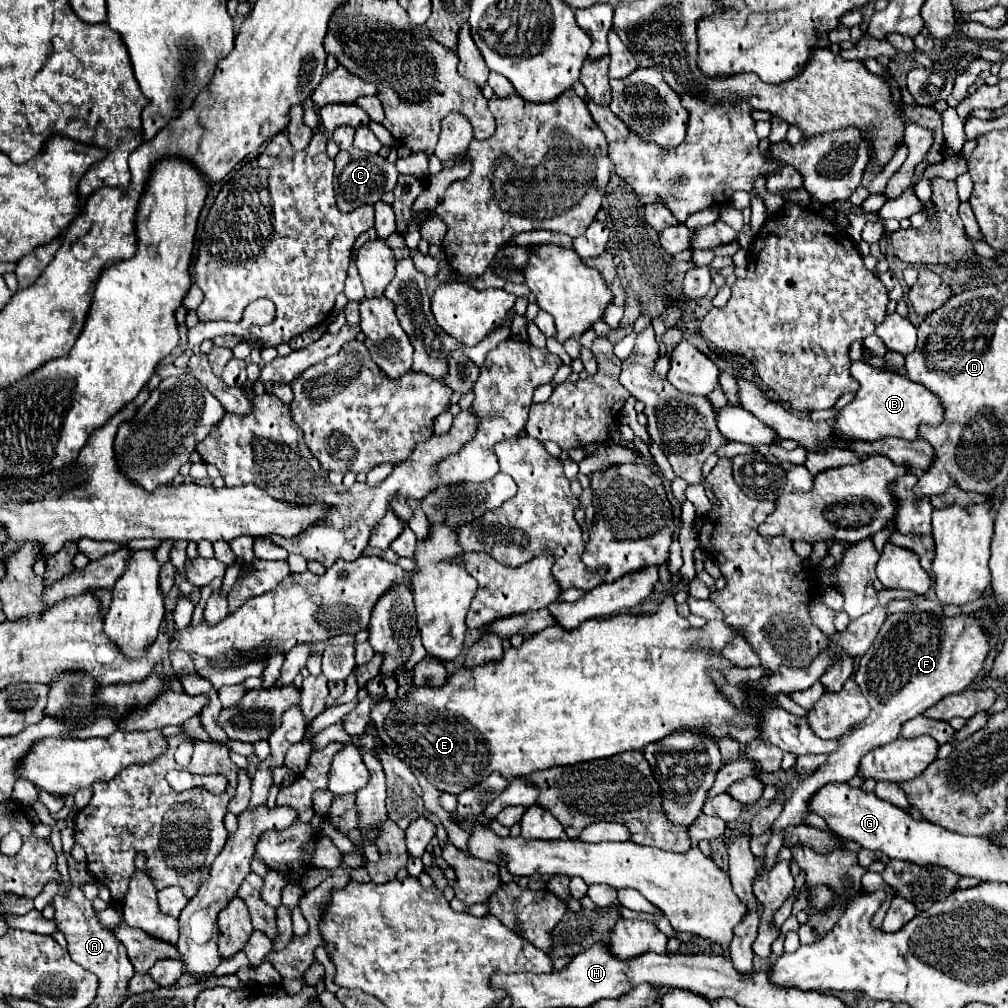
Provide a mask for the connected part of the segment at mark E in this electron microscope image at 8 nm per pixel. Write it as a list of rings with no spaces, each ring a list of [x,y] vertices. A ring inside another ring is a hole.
[[[667,595],[661,601],[659,609],[653,615],[641,617],[641,615],[623,615],[623,613],[617,613],[617,615],[609,615],[609,617],[603,617],[603,619],[583,621],[573,631],[565,631],[563,627],[553,625],[553,627],[547,627],[547,629],[535,633],[533,637],[527,637],[521,647],[509,647],[499,661],[489,661],[489,663],[477,665],[477,667],[457,667],[447,677],[447,681],[441,687],[433,687],[433,685],[417,687],[413,683],[411,685],[411,691],[405,697],[397,699],[395,705],[393,705],[393,709],[391,709],[391,713],[387,715],[387,719],[385,719],[385,733],[411,759],[411,767],[417,769],[421,775],[425,775],[431,785],[435,785],[439,791],[455,793],[455,795],[459,795],[461,791],[471,789],[473,785],[481,783],[493,771],[501,773],[505,779],[511,779],[511,777],[525,777],[525,775],[531,775],[533,771],[541,771],[541,769],[549,769],[549,767],[557,767],[557,765],[575,765],[575,763],[581,763],[581,761],[605,759],[605,757],[611,757],[611,755],[617,755],[617,753],[623,753],[623,751],[643,749],[647,743],[659,741],[661,737],[665,737],[665,735],[669,735],[669,733],[673,733],[677,729],[687,729],[687,727],[693,727],[695,733],[697,733],[697,727],[699,727],[701,733],[713,735],[715,741],[719,741],[721,737],[729,735],[729,737],[737,739],[741,745],[745,745],[745,743],[749,743],[749,741],[753,741],[753,739],[759,737],[755,711],[749,711],[749,709],[747,711],[737,711],[733,705],[729,705],[727,701],[723,701],[723,697],[717,691],[717,687],[713,685],[713,681],[705,675],[705,669],[715,667],[715,669],[723,671],[725,677],[729,679],[729,683],[733,683],[733,685],[749,683],[749,681],[761,679],[765,675],[765,669],[761,669],[761,667],[753,667],[753,669],[745,669],[743,671],[743,669],[737,669],[729,661],[725,661],[725,659],[719,657],[719,651],[733,639],[735,633],[737,631],[731,625],[727,625],[725,621],[709,621],[709,625],[705,625],[705,627],[693,629],[689,625],[689,621],[677,613],[677,607],[675,607],[675,601],[673,601],[671,595]],[[709,649],[713,649],[715,655],[709,655],[707,653]]]

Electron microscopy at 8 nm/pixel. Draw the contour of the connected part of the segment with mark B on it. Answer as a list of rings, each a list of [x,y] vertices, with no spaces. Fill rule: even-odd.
[[[855,361],[851,365],[851,375],[859,381],[859,391],[855,393],[853,401],[839,411],[835,419],[833,439],[841,443],[875,441],[883,437],[901,437],[913,441],[921,423],[939,425],[943,421],[941,403],[923,385],[917,385],[897,373],[875,369],[863,361]]]

